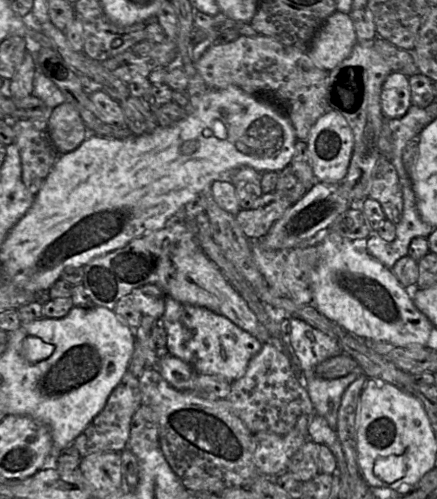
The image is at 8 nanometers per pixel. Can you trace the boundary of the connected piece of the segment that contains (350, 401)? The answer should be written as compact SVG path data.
M361 375L345 390L338 410L336 434L346 458L350 477L359 472L357 459L356 418L360 408L361 393L369 378Z

